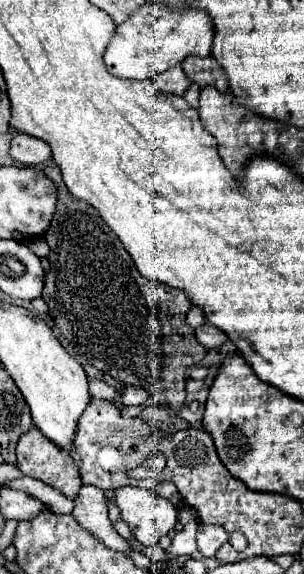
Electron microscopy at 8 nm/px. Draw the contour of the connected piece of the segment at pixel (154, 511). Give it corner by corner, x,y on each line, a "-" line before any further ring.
127,486
115,490
115,504
121,512
121,520
143,546
157,544
177,522
175,506
145,488

